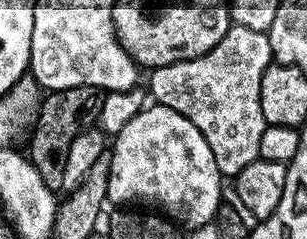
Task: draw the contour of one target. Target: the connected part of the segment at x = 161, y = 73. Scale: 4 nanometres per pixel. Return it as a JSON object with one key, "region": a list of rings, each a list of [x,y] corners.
{"region":[[[231,25],[226,36],[222,36],[222,40],[214,48],[210,48],[210,52],[194,60],[182,60],[174,64],[155,67],[151,71],[152,79],[148,84],[146,83],[146,86],[151,97],[159,105],[174,108],[174,112],[186,116],[186,120],[190,120],[190,124],[194,124],[194,128],[202,132],[206,144],[210,144],[210,152],[214,152],[214,164],[218,164],[221,175],[234,176],[242,172],[246,164],[260,157],[262,132],[266,125],[262,116],[260,89],[262,88],[262,76],[273,61],[267,34]]]}

